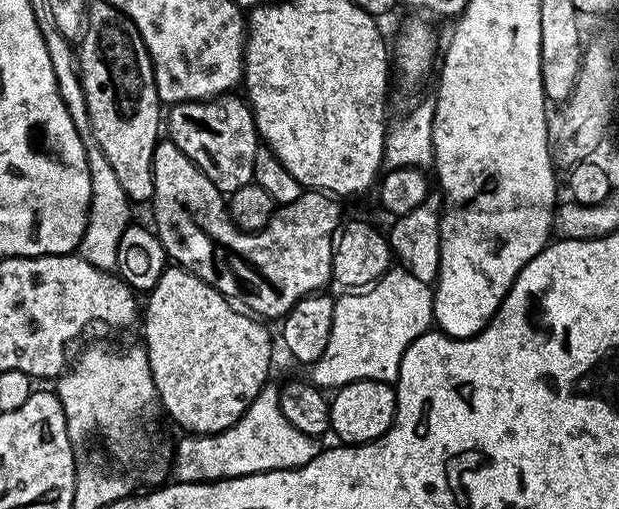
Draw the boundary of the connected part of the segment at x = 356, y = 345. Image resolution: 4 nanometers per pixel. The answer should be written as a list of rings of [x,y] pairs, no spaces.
[[[390,269],[368,289],[342,295],[345,296],[338,298],[333,304],[333,324],[327,349],[323,349],[323,357],[319,357],[319,361],[312,364],[312,382],[317,385],[340,385],[360,379],[374,379],[380,383],[392,384],[399,373],[403,353],[409,348],[411,341],[415,341],[434,326],[433,287],[419,281],[419,277],[411,277],[411,273]]]

